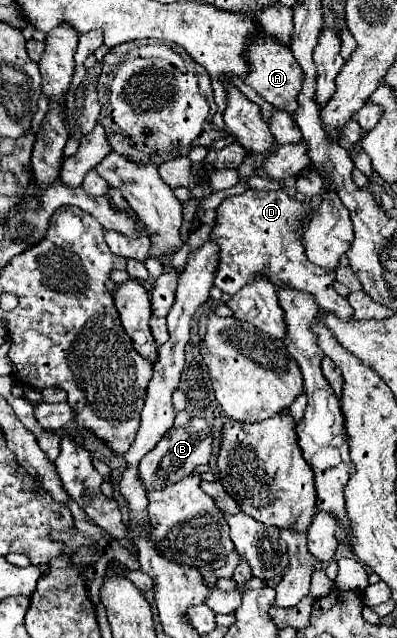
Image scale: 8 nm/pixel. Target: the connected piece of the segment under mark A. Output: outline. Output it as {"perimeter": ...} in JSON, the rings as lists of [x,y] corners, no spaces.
{"perimeter":[[[259,33],[257,37],[251,39],[253,43],[249,43],[247,47],[247,61],[249,61],[249,73],[245,77],[245,83],[251,85],[267,103],[293,113],[297,109],[297,95],[301,93],[301,85],[303,85],[303,69],[299,67],[299,63],[293,59],[293,53],[289,51],[289,47],[283,47],[281,43],[277,43],[277,39]]]}

